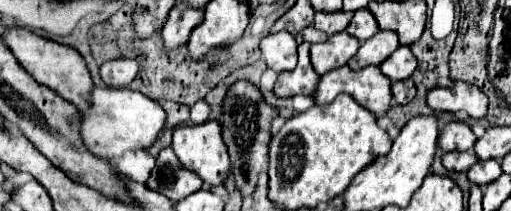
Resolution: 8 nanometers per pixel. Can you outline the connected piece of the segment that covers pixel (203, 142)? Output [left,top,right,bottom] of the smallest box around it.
[172,120,230,186]

